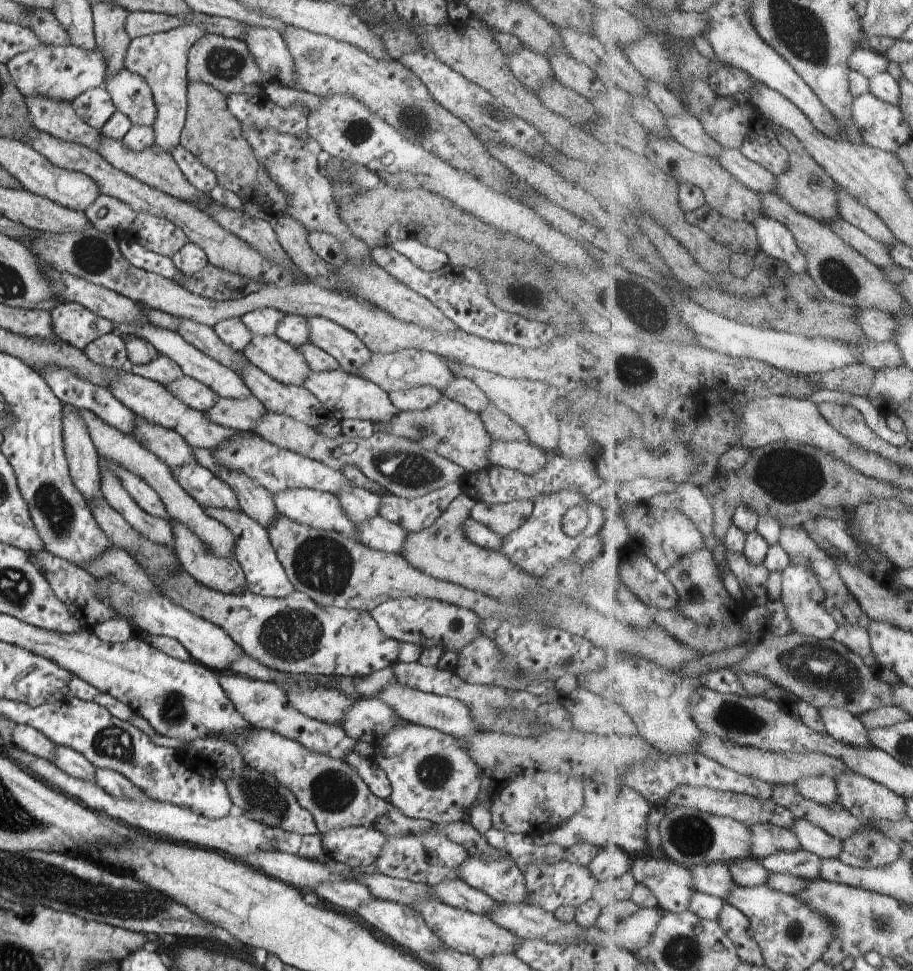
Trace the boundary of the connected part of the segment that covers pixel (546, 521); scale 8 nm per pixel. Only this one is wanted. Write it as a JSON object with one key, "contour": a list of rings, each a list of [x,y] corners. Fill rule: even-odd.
{"contour":[[[572,487],[561,489],[556,493],[541,495],[535,500],[534,504],[532,515],[528,518],[528,521],[524,522],[520,529],[504,537],[502,547],[496,549],[496,551],[503,553],[508,559],[532,577],[539,578],[557,566],[558,562],[569,561],[575,558],[574,552],[576,548],[582,544],[589,535],[593,534],[598,536],[604,525],[604,520],[610,518],[606,510],[602,509],[598,504],[588,501],[579,491],[577,492],[577,490]],[[576,506],[586,508],[590,516],[591,526],[577,538],[572,538],[562,531],[562,520],[564,514],[570,508]]]}

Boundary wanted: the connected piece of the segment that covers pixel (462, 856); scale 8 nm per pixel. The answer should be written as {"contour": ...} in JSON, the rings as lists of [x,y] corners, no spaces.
{"contour":[[[438,828],[419,834],[410,832],[404,837],[387,837],[374,866],[382,875],[434,885],[447,879],[458,879],[459,867],[468,856],[469,853],[460,844],[448,839]]]}

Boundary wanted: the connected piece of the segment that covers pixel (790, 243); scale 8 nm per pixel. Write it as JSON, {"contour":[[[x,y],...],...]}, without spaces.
{"contour":[[[764,216],[755,222],[763,251],[772,257],[788,262],[794,273],[809,273],[808,256],[800,247],[796,234],[781,221]]]}

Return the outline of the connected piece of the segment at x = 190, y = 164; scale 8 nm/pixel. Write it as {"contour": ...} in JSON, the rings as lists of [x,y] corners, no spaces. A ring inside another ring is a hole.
{"contour":[[[180,144],[171,151],[171,156],[196,191],[208,195],[218,185],[216,176]]]}

